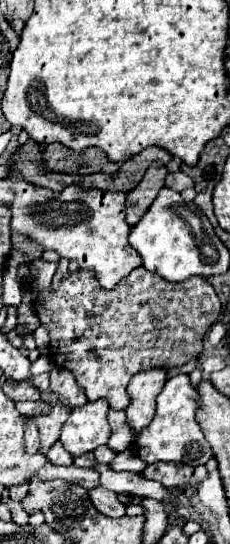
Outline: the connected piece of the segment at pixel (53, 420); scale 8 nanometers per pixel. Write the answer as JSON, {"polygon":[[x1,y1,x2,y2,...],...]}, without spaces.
{"polygon":[[51,389,43,391,41,395,41,401,49,405,49,411,45,415,33,415,33,417,25,417,25,423,29,423,31,419,35,419,37,423,37,429,39,429,39,451,47,455,47,449,49,445,53,445,55,441,59,441,59,433,61,433,61,427,65,423,65,419,69,417,71,413,71,407,65,407,59,399,59,395]]}

